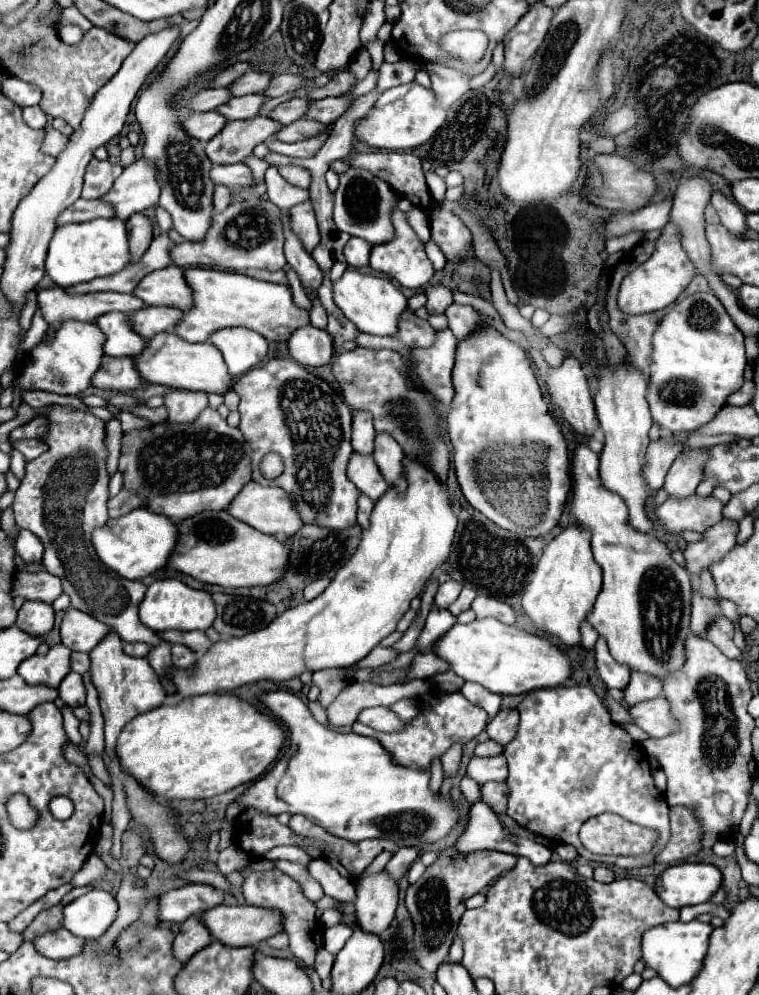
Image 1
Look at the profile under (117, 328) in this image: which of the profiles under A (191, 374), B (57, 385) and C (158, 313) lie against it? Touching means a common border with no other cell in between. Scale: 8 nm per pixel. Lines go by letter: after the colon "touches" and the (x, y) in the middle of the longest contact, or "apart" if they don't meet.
A: touches (142, 349)
B: touches (104, 337)
C: touches (134, 330)

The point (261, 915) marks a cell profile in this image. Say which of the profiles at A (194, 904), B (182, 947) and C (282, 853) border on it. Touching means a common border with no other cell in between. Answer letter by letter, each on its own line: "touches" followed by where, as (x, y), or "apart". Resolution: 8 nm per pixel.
A: touches (213, 907)
B: touches (205, 926)
C: apart

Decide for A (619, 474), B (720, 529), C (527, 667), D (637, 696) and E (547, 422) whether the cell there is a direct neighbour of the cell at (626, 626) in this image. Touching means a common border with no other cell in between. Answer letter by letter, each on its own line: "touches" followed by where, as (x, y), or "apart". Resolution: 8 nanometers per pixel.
A: touches (621, 498)
B: touches (689, 573)
C: apart
D: touches (646, 674)
E: touches (571, 472)

